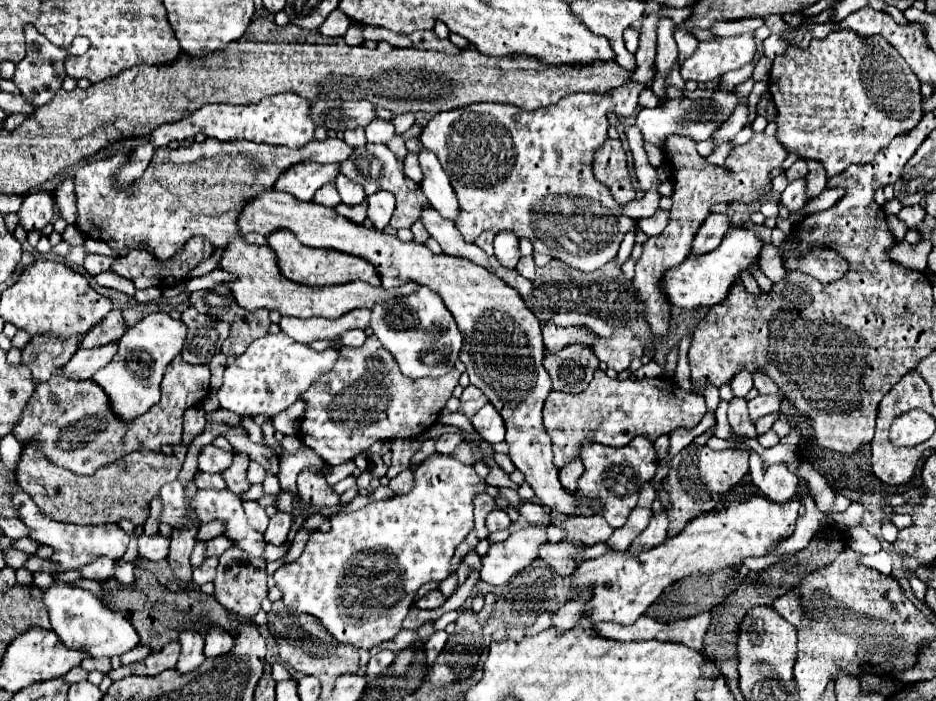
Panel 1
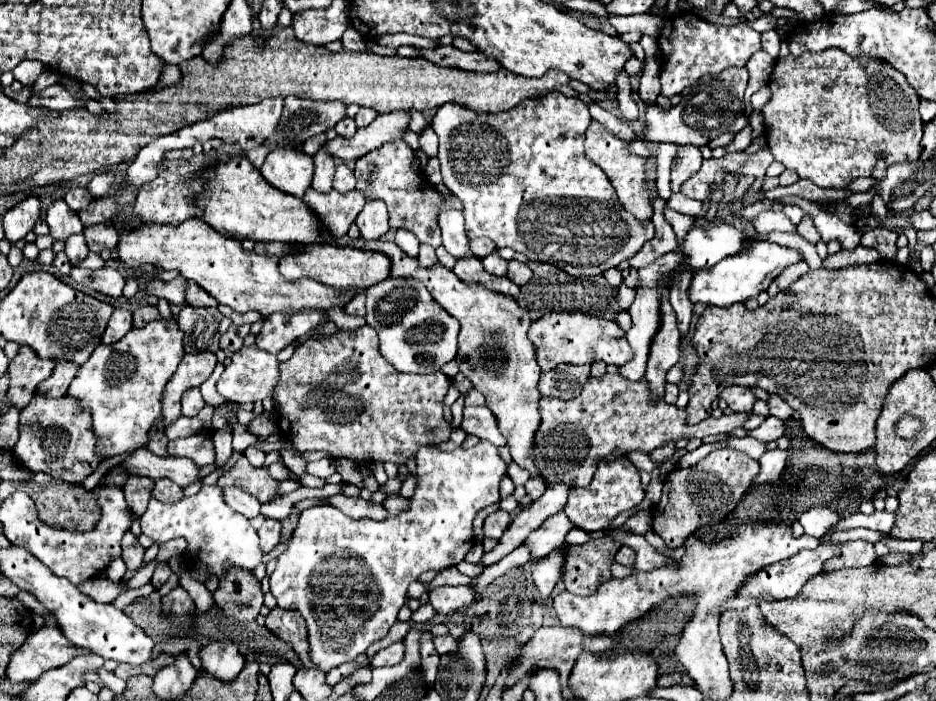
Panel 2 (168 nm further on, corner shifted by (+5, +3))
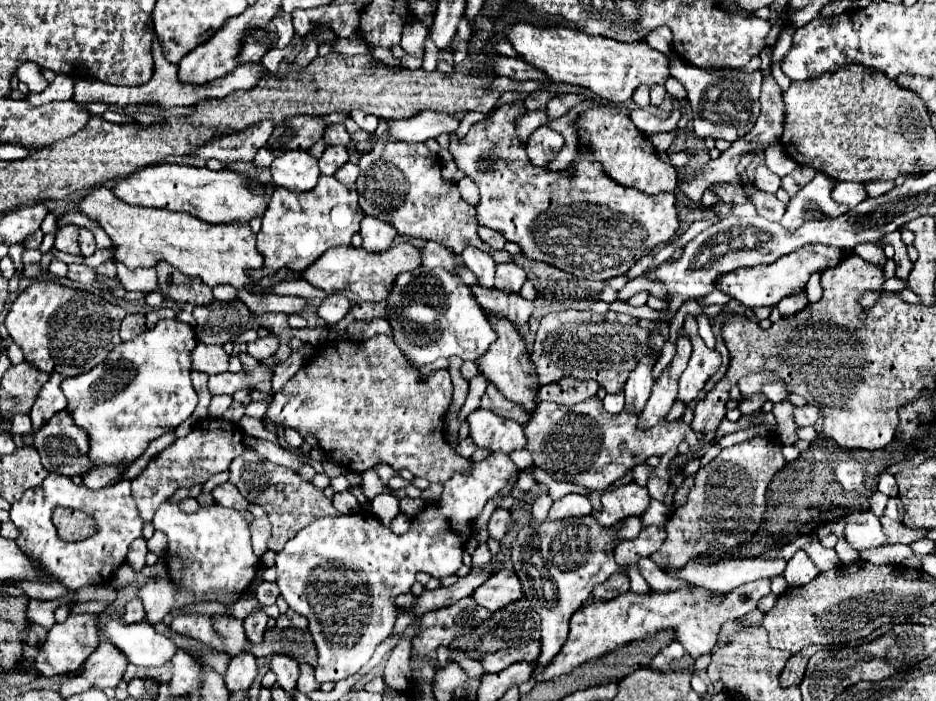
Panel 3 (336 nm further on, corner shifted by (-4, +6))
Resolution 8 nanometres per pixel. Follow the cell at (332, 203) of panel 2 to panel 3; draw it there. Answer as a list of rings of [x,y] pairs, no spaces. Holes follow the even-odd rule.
[[[320,175],[318,185],[308,193],[292,193],[278,187],[272,193],[268,209],[262,217],[262,229],[258,231],[258,251],[264,257],[260,269],[250,269],[248,277],[258,283],[268,275],[276,275],[280,269],[288,269],[292,275],[300,275],[328,249],[350,245],[354,233],[360,231],[364,213],[358,205],[356,185],[344,185],[334,177]]]

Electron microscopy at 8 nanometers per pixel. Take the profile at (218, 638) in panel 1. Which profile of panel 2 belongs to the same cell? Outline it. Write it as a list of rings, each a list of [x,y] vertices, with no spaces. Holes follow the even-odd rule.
[[[209,642],[199,648],[199,660],[203,668],[215,674],[219,680],[231,680],[243,668],[245,658],[231,642]]]

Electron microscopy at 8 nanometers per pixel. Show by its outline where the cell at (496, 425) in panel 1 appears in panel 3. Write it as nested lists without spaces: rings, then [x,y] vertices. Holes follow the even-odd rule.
[[[476,409],[468,415],[470,437],[478,447],[510,455],[526,447],[524,427],[512,419],[500,417],[488,409]]]

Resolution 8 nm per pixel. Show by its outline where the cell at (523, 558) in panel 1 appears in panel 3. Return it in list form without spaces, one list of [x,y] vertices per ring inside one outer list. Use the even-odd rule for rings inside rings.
[[[566,495],[550,507],[550,519],[564,519],[564,517],[582,517],[590,515],[592,505],[582,495]]]

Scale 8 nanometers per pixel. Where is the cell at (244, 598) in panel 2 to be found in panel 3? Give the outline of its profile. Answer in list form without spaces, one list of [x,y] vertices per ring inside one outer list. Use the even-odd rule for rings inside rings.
[[[254,611],[252,615],[248,615],[244,619],[244,629],[246,629],[246,637],[252,643],[262,643],[264,639],[264,631],[266,631],[266,621],[268,617],[262,611]]]

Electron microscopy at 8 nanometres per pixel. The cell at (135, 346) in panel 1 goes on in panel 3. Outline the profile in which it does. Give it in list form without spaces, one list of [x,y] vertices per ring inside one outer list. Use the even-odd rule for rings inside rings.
[[[164,319],[154,329],[146,329],[132,341],[120,343],[96,369],[62,381],[60,387],[68,399],[66,411],[72,415],[74,425],[88,433],[88,457],[94,465],[130,465],[146,451],[150,441],[174,431],[194,413],[198,403],[190,381],[194,347],[196,335],[192,325]]]

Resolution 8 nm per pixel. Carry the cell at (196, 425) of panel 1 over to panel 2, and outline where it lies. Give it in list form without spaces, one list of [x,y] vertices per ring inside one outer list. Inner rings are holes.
[[[191,388],[183,394],[181,398],[181,406],[183,406],[183,414],[189,416],[189,414],[199,414],[199,410],[205,406],[205,400],[201,398],[201,392],[199,388]]]

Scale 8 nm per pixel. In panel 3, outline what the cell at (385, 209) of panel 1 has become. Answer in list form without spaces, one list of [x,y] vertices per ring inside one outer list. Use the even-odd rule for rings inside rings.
[[[364,217],[362,225],[360,225],[360,235],[362,235],[362,247],[370,253],[382,253],[386,251],[394,237],[396,237],[396,229],[388,223],[380,223],[378,219],[372,217]]]

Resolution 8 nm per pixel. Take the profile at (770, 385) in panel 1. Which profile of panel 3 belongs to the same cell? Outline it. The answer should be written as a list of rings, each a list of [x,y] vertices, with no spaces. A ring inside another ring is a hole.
[[[806,405],[806,407],[796,407],[794,411],[794,419],[800,427],[808,427],[808,425],[814,425],[818,419],[820,419],[820,407],[816,405]]]

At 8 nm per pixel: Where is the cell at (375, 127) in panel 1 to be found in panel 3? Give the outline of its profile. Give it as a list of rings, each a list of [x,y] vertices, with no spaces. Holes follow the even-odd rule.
[[[352,111],[350,117],[352,117],[364,131],[368,131],[368,133],[374,133],[376,127],[378,127],[378,117],[376,117],[376,115],[368,115],[368,113],[364,113],[364,111]]]

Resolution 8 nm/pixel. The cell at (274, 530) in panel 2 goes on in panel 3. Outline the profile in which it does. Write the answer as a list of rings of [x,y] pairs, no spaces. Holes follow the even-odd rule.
[[[260,517],[260,519],[252,519],[248,523],[250,527],[250,535],[252,535],[252,549],[254,553],[260,557],[266,551],[266,543],[270,539],[270,519],[268,517]]]

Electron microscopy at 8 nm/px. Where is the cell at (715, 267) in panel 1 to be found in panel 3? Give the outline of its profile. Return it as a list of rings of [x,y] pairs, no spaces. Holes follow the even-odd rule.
[[[804,245],[798,251],[792,251],[790,255],[780,257],[772,265],[756,265],[756,267],[746,267],[740,271],[730,271],[728,275],[718,277],[720,279],[720,291],[732,295],[736,301],[744,303],[746,307],[760,307],[760,305],[776,305],[780,299],[796,295],[806,289],[806,283],[812,273],[816,271],[826,271],[842,263],[846,253],[838,247],[828,247],[828,245]]]

